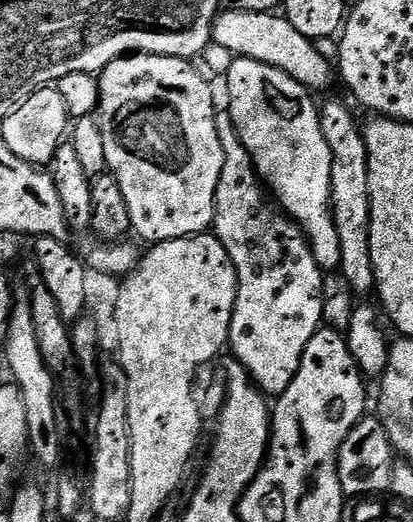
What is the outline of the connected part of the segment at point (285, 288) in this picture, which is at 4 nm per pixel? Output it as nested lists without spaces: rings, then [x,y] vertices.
[[[217,110],[216,128],[218,141],[222,141],[224,164],[216,190],[214,234],[222,241],[236,270],[236,304],[228,347],[265,396],[279,397],[290,381],[294,381],[310,337],[314,337],[324,323],[324,275],[299,223],[264,200],[265,188],[238,137],[231,111]]]

